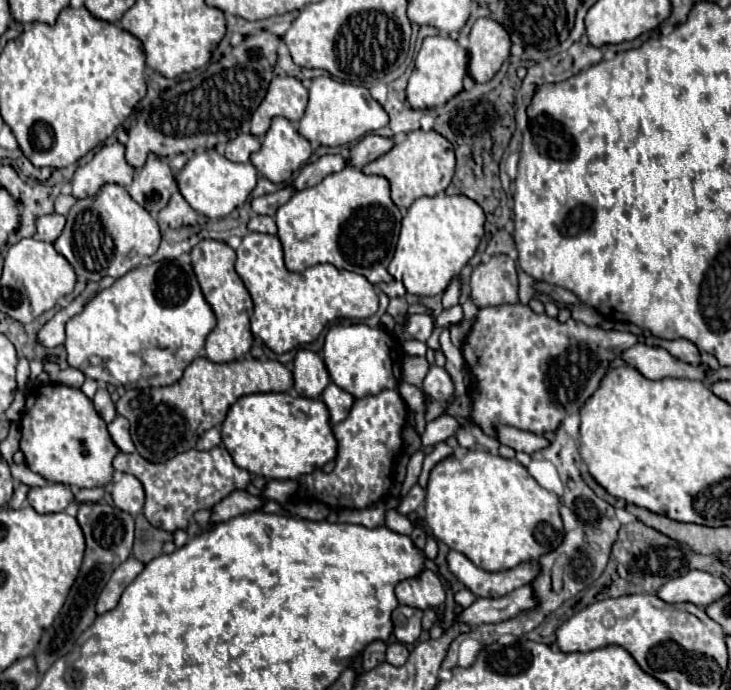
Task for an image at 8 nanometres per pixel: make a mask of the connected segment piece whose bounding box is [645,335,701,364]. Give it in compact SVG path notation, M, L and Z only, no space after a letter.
M653 335L645 339L645 343L650 346L659 346L665 348L669 354L673 354L675 358L689 362L689 364L699 364L701 356L699 350L693 342L687 342L685 338L677 338L677 340L663 340Z

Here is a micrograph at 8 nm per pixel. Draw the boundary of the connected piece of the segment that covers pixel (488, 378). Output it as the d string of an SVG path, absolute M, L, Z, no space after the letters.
M521 302L477 310L475 322L471 324L461 346L467 370L473 374L475 380L475 388L469 390L471 420L487 436L497 436L497 426L515 426L533 434L555 432L565 416L579 414L587 398L599 388L605 372L609 370L609 364L633 344L637 344L637 336L631 332L593 328L583 322L575 322L573 318L569 318L567 322L559 322L545 312L533 312L531 306L525 306Z

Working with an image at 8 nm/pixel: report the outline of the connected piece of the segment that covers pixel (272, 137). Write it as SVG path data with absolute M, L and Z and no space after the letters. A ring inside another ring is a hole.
M273 118L261 140L261 148L251 154L251 164L273 184L291 180L311 156L311 144L289 120Z

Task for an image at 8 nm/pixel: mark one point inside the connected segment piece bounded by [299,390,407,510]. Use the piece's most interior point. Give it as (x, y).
(369, 438)

